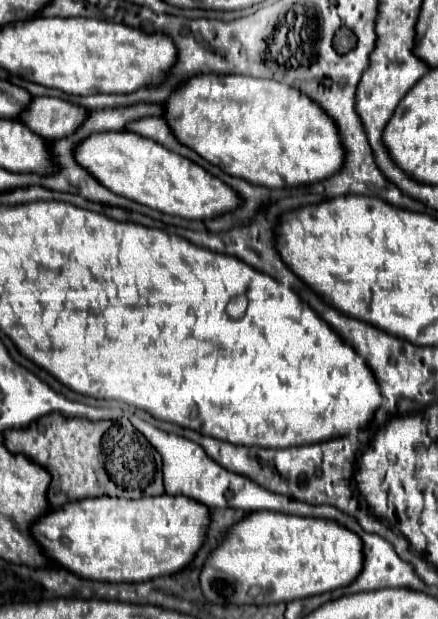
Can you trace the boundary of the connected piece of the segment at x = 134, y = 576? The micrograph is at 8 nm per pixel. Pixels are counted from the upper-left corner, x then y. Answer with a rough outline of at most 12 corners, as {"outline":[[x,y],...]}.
{"outline":[[101,496],[33,532],[81,578],[145,582],[187,568],[211,508]]}

